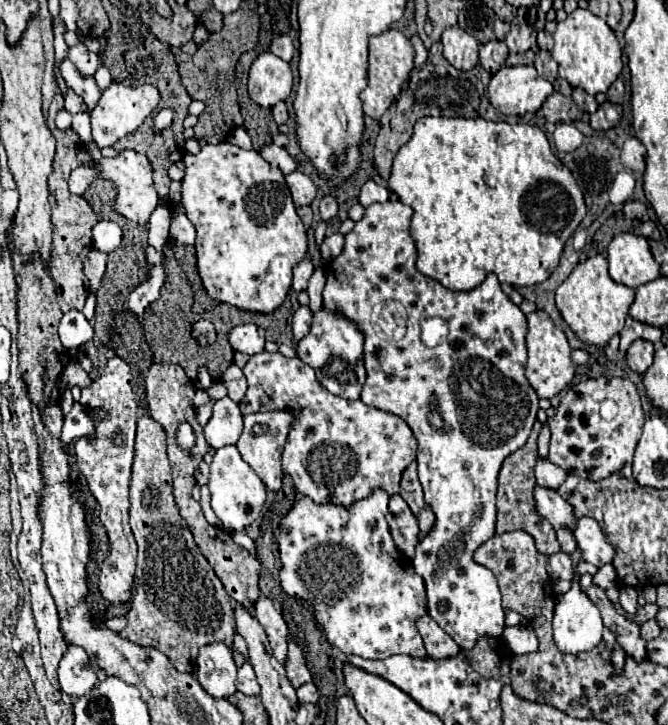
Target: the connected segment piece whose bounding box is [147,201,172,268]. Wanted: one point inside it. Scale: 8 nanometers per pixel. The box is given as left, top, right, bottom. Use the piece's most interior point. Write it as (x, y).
(158, 226)

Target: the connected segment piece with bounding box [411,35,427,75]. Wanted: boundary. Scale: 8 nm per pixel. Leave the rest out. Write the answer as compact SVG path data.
M415 35L415 37L411 37L411 43L415 45L415 69L411 71L411 75L415 73L415 71L419 71L419 69L423 69L423 63L427 61L427 49L423 47L423 41Z

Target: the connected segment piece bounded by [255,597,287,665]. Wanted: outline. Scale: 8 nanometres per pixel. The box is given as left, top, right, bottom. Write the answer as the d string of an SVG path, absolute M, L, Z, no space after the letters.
M259 597L257 605L255 605L255 617L257 621L263 625L269 641L271 641L271 649L273 649L273 657L285 665L287 663L287 623L281 617L281 613L273 607L271 599L267 597Z

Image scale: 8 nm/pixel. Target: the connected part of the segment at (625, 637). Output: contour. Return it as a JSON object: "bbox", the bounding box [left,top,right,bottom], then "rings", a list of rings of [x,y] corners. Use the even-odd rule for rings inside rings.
{"bbox":[587,585,645,661],"rings":[[[591,585],[587,589],[587,595],[599,607],[603,623],[609,625],[609,629],[615,633],[617,643],[625,649],[625,653],[635,657],[635,661],[643,661],[645,659],[645,639],[641,637],[639,623],[627,619],[625,615],[615,613],[611,601],[607,599],[607,595],[605,595],[605,591],[601,587]]]}

